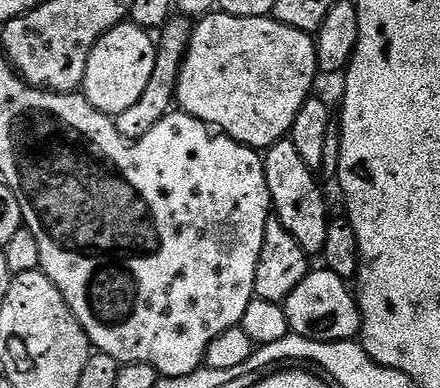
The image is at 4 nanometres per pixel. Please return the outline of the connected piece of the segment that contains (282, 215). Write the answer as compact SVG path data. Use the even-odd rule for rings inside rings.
M287 137L280 139L272 147L266 148L263 155L263 168L265 169L265 181L269 185L271 194L274 218L279 219L281 225L285 225L285 229L289 229L289 233L293 233L293 237L297 237L297 245L301 245L301 249L305 249L308 257L322 256L325 249L329 214L327 215L327 199L323 196L322 189L319 188L320 180L317 178L316 172L311 171L309 166L305 165L304 158L297 153L296 146Z

